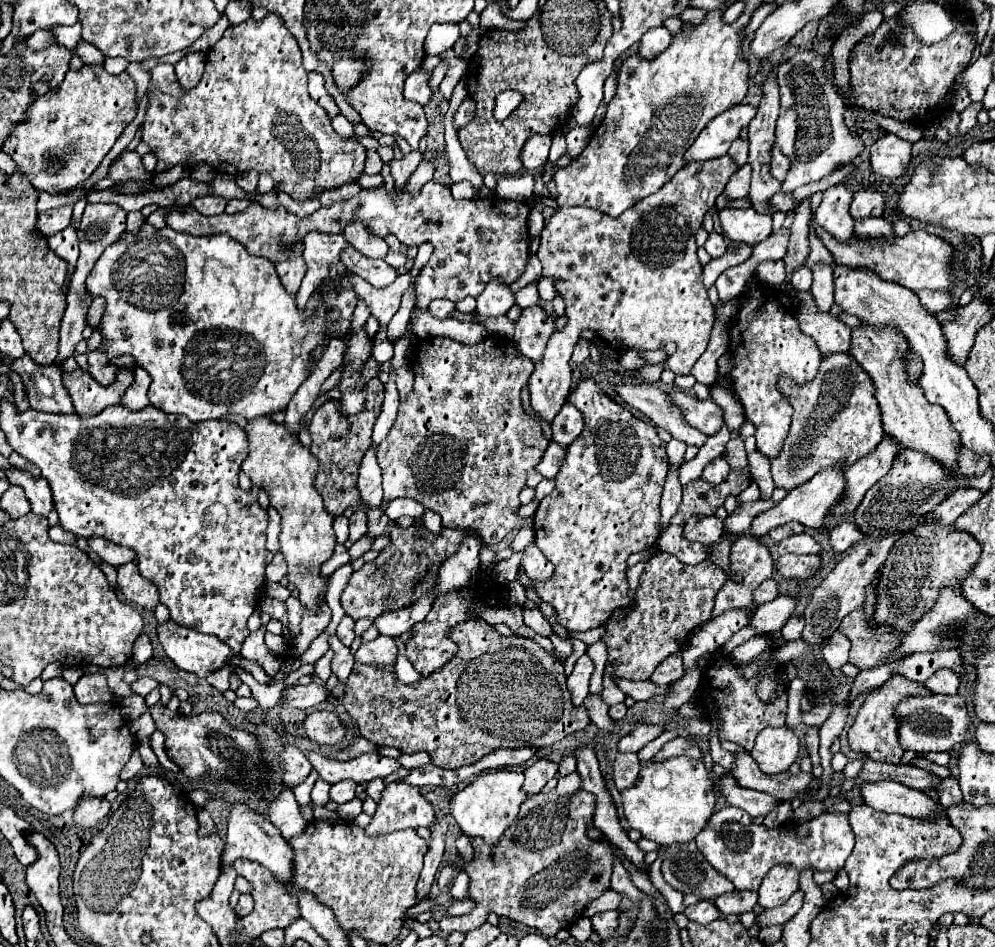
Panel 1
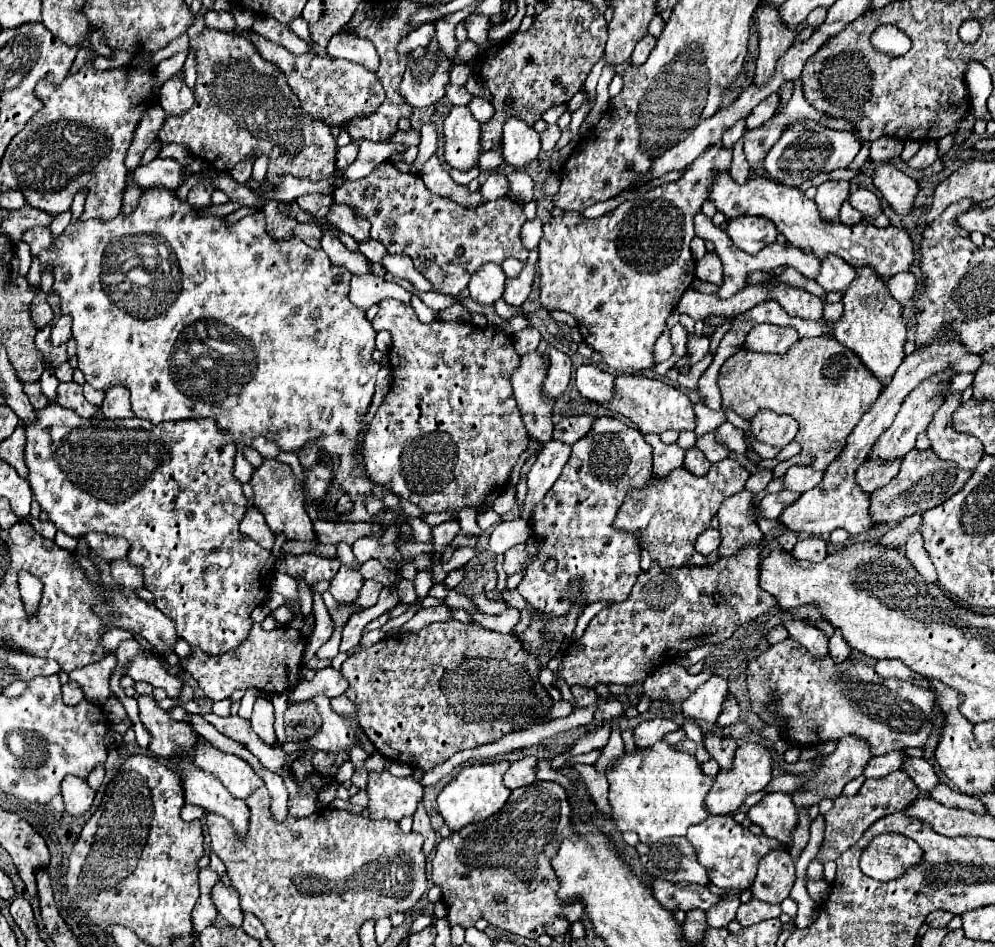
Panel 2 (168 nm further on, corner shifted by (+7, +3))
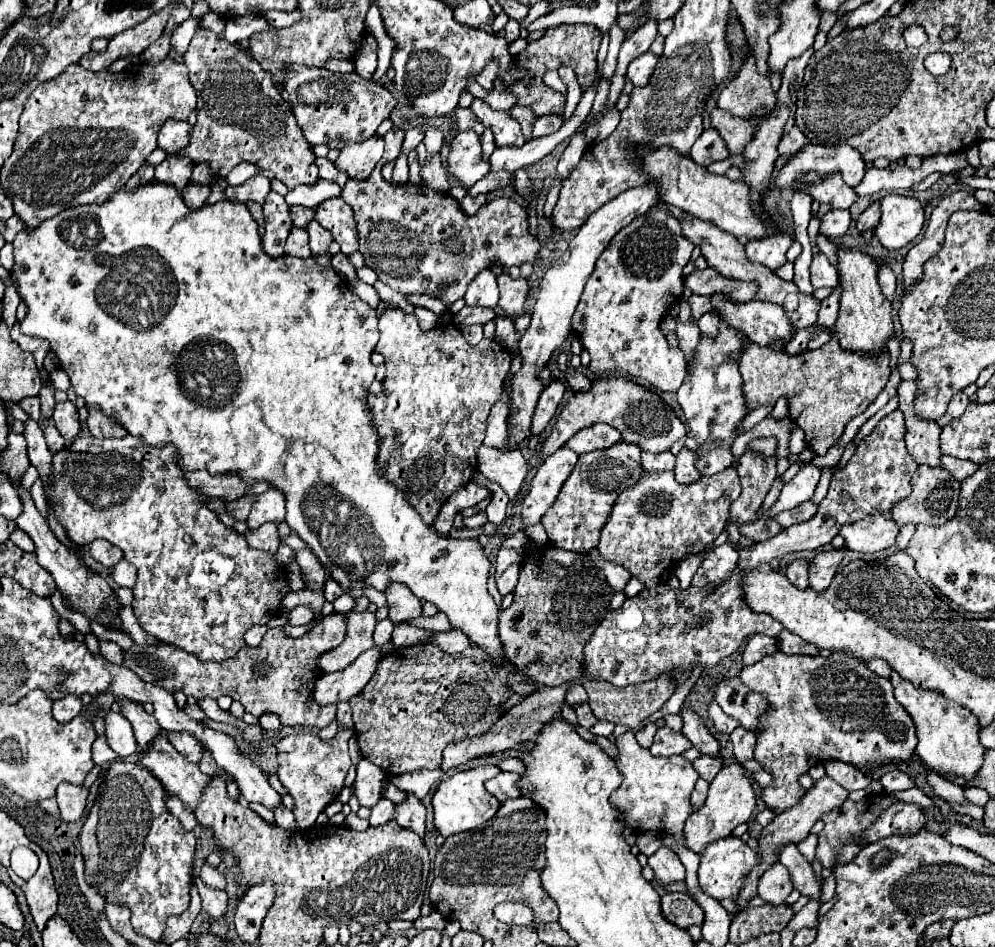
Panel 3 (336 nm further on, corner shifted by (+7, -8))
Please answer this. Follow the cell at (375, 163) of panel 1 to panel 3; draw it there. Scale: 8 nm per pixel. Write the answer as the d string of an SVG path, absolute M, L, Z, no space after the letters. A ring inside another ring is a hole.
M315 159L315 165L319 167L319 179L333 181L339 187L343 187L347 183L347 175L343 175L343 171L339 171L329 159Z

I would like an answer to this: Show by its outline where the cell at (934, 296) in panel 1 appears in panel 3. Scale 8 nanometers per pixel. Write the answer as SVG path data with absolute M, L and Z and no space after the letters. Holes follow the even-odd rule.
M883 265L879 267L879 285L881 285L881 291L887 299L893 299L895 297L895 291L897 291L897 279L895 279L895 273L891 267Z

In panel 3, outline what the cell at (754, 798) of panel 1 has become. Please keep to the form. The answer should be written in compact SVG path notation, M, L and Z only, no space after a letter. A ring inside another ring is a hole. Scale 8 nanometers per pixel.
M787 845L783 847L779 861L787 867L789 875L791 875L791 883L793 887L801 893L807 895L809 899L819 901L821 897L821 881L817 881L811 865L807 863L807 859L797 851L797 845Z

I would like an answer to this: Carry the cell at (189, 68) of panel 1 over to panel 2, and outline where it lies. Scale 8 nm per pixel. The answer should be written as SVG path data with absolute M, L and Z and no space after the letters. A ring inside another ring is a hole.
M171 76L159 90L159 104L169 114L183 114L187 108L191 108L193 100L193 92L181 76Z

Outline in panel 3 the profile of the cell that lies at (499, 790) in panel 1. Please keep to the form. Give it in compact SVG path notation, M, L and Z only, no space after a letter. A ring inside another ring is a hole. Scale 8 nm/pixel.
M481 765L467 771L455 771L439 783L439 787L435 789L431 797L431 805L433 805L433 815L435 815L435 827L443 837L475 829L497 813L501 803L493 795L489 795L487 789L483 787L483 783L495 777L497 773L499 769L495 765Z

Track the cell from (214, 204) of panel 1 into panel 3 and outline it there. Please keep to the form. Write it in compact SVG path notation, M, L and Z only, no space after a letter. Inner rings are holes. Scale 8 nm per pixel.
M189 183L183 191L183 201L189 209L199 209L205 205L205 199L209 197L209 185L197 185L197 183Z

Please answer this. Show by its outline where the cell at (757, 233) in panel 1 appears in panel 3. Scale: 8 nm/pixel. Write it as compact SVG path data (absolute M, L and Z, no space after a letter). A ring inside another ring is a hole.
M777 233L773 237L765 237L765 239L755 239L755 241L749 241L745 245L745 251L747 251L747 257L755 263L761 263L765 265L767 269L771 271L777 271L781 265L787 263L785 259L785 253L787 249L791 247L793 239L785 233Z

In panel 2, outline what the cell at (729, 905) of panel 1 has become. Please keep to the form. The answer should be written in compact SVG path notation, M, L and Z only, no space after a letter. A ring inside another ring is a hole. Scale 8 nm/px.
M653 880L649 886L655 900L667 910L685 910L685 912L693 908L709 910L721 900L721 896L711 894L707 886L695 888L693 884L671 884L667 880Z

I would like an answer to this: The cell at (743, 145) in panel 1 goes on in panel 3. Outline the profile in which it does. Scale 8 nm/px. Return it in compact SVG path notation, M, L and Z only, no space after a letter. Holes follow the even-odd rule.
M751 45L747 47L745 61L731 83L719 93L717 107L731 111L735 117L747 117L755 107L773 109L777 105L775 91L767 75L761 75L755 65L755 55Z

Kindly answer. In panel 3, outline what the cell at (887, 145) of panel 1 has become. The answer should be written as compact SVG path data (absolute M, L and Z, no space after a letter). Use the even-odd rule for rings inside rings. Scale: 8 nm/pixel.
M887 195L881 199L881 223L875 229L879 243L889 249L897 251L911 243L923 227L923 205L905 195Z

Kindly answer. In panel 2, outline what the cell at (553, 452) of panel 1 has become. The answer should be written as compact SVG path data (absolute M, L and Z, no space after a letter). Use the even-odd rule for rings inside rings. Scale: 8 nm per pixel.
M549 440L543 450L537 454L537 462L533 464L529 476L527 476L527 498L525 498L525 506L523 506L523 520L531 518L531 512L535 508L535 504L539 504L539 500L545 498L545 494L551 490L551 486L555 484L555 480L559 478L563 466L567 464L571 454L571 446L563 444L563 442L555 442Z

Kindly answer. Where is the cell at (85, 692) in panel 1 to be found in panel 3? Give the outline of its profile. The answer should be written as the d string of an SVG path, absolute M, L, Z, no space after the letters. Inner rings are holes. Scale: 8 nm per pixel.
M67 695L67 699L59 699L53 703L53 717L59 723L69 723L73 717L81 713L81 699L75 699L75 695Z

